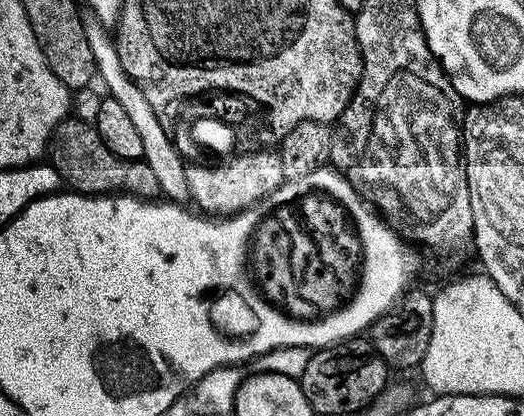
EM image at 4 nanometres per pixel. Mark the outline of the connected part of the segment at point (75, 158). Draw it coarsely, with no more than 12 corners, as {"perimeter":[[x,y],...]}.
{"perimeter":[[68,116],[46,157],[72,191],[160,197],[143,159],[105,148],[90,121]]}

